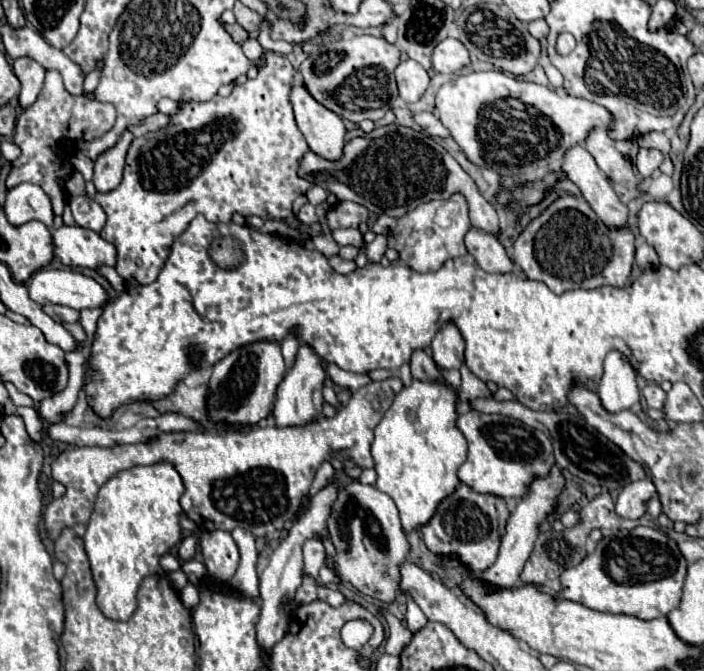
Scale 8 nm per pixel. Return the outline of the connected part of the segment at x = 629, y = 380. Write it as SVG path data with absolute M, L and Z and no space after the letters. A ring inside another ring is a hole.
M617 350L609 352L605 358L605 372L599 382L599 398L609 412L619 412L639 402L635 368L631 362L627 362L627 356L619 354Z

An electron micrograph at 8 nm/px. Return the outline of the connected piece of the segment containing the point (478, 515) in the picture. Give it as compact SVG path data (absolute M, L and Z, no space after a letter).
M459 484L453 496L447 496L439 504L433 518L427 524L423 524L419 530L421 530L423 542L435 556L441 556L447 552L457 554L461 562L469 566L469 572L473 576L487 570L495 562L499 552L501 534L499 534L495 504L489 502L489 496L471 490L467 484Z

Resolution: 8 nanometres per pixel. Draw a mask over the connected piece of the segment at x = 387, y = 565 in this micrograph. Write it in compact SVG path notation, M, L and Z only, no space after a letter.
M353 480L341 488L339 498L333 504L329 534L337 548L341 578L377 602L393 602L399 594L399 564L409 554L409 544L405 540L395 502L375 486Z

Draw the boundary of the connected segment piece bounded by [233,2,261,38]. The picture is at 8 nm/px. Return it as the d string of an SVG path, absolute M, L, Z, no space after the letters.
M235 2L233 14L235 14L237 22L239 22L245 30L249 30L249 34L255 38L255 36L257 36L257 28L259 28L259 20L261 20L259 14L253 12L253 10L249 10L249 8L243 6L241 2Z

